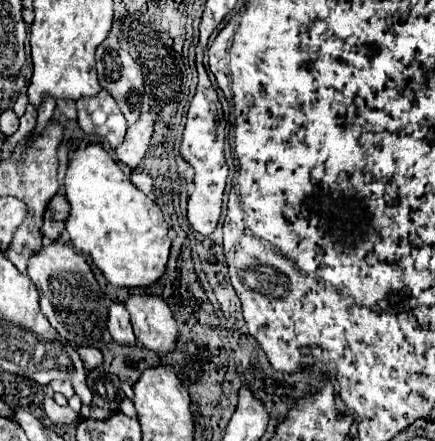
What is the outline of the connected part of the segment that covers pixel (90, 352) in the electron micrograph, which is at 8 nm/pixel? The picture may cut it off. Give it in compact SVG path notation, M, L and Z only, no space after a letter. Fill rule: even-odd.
M77 346L77 352L79 352L79 358L83 360L87 370L97 368L99 364L103 364L103 354L93 346Z

